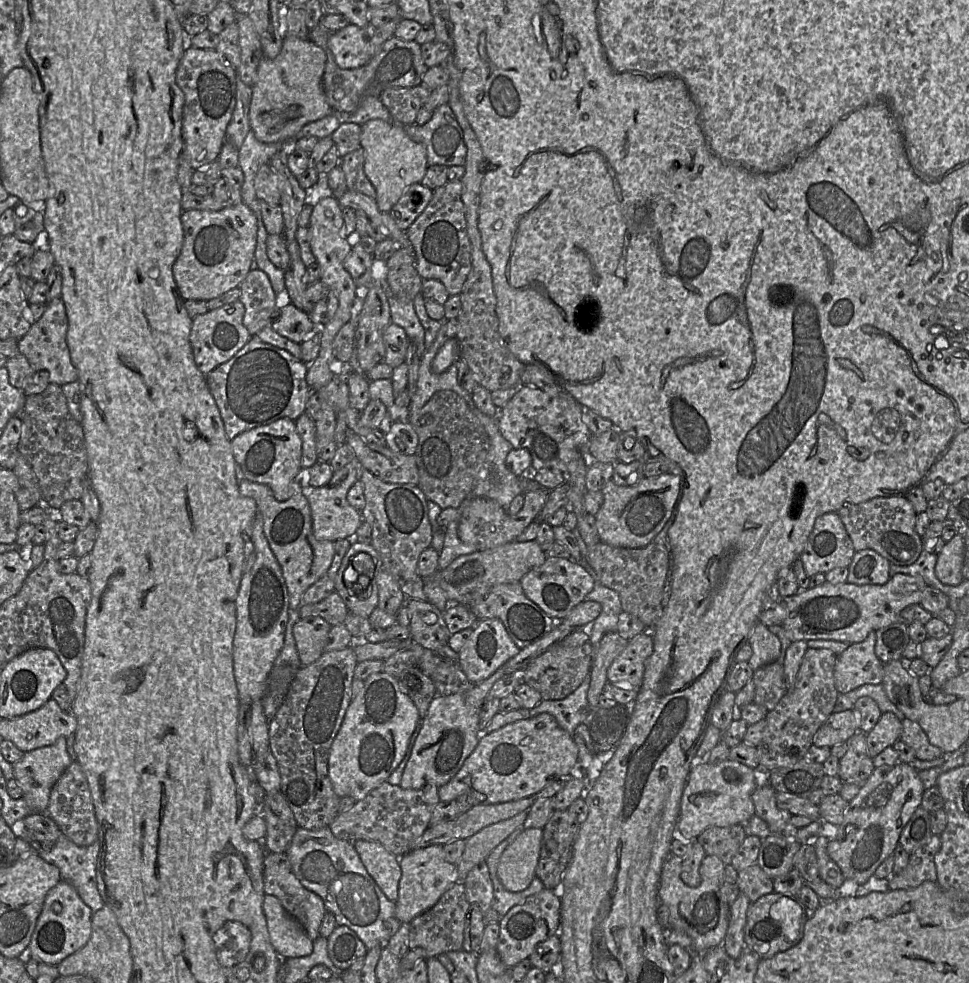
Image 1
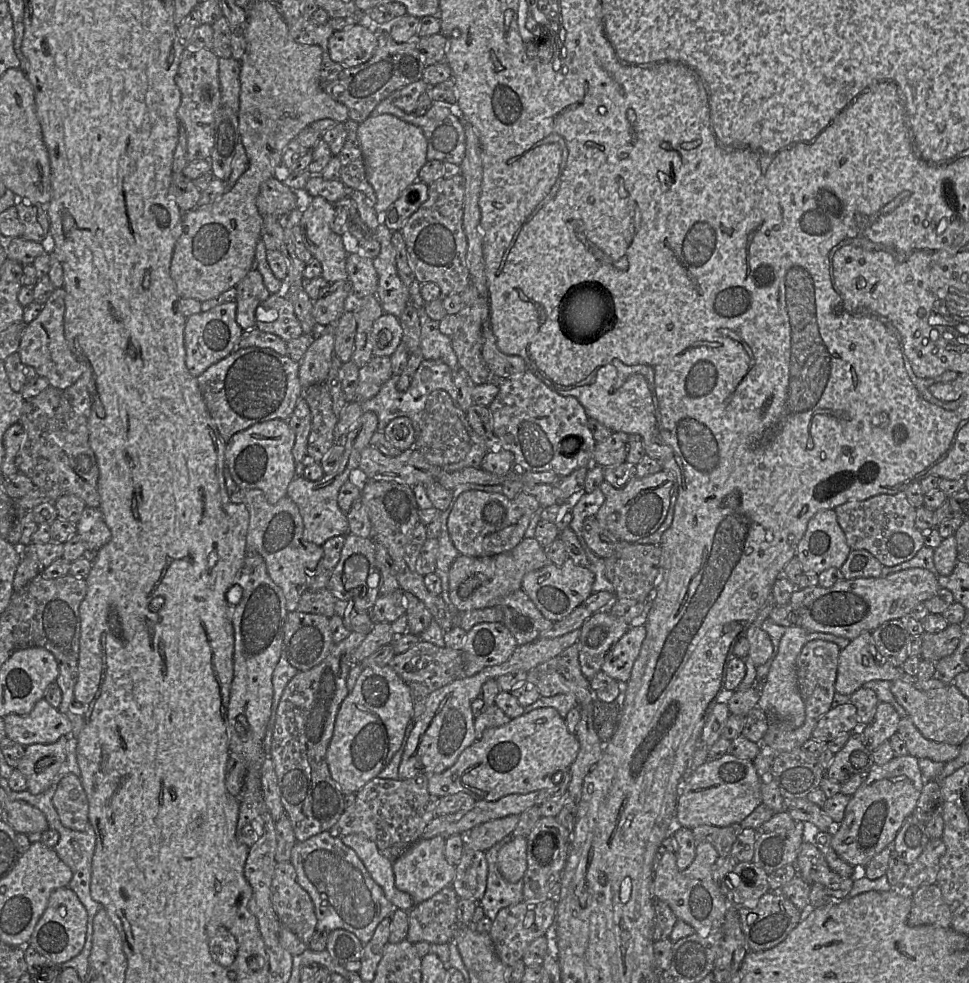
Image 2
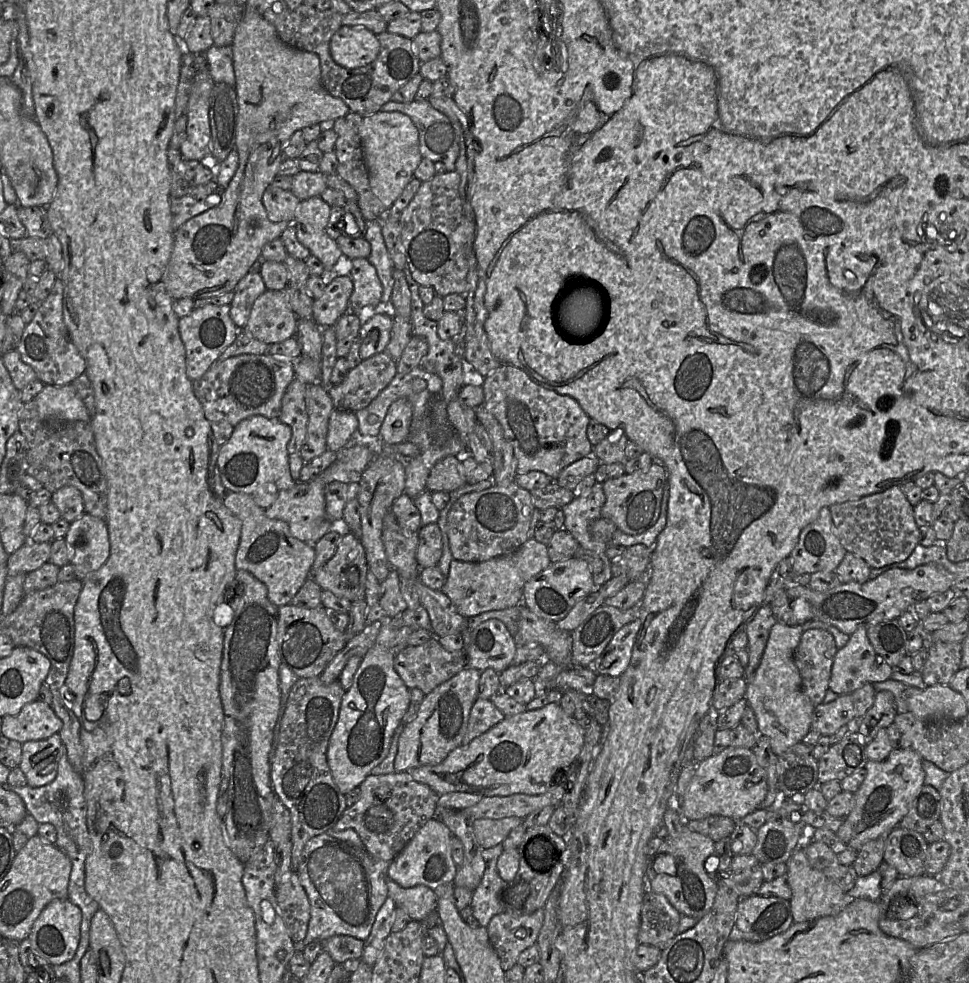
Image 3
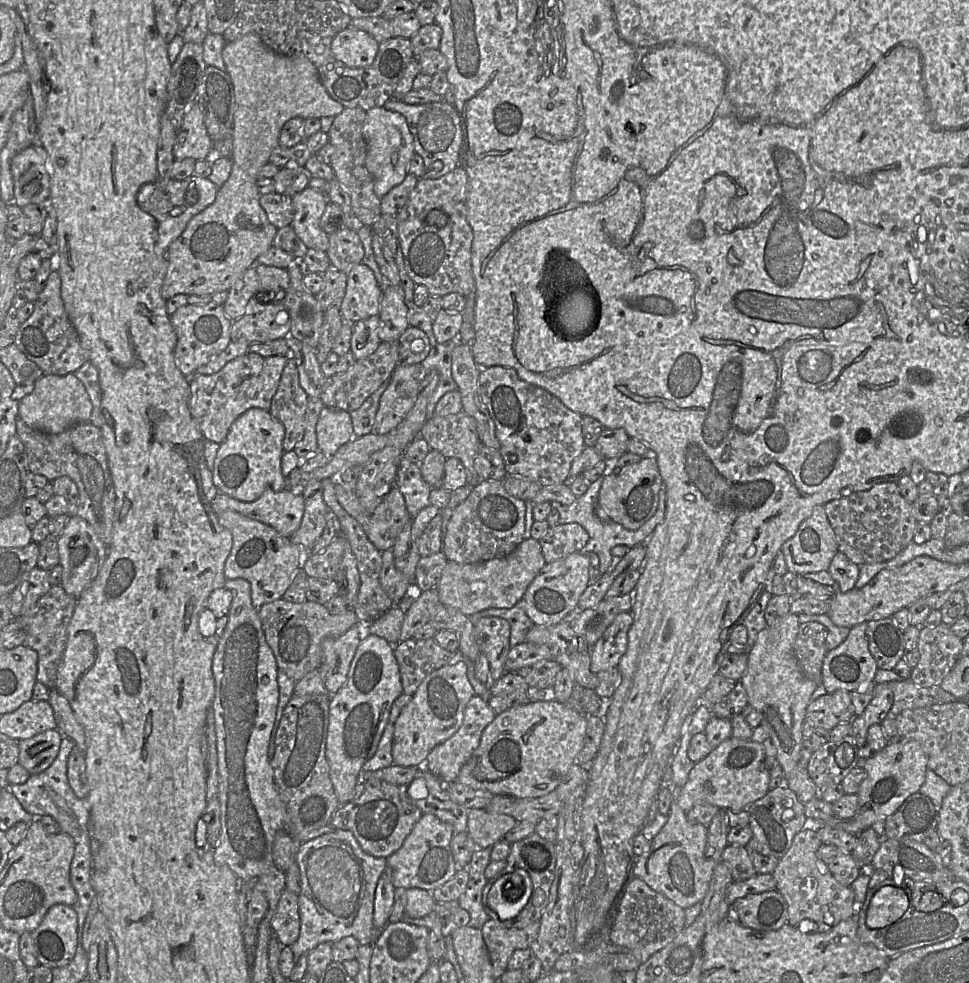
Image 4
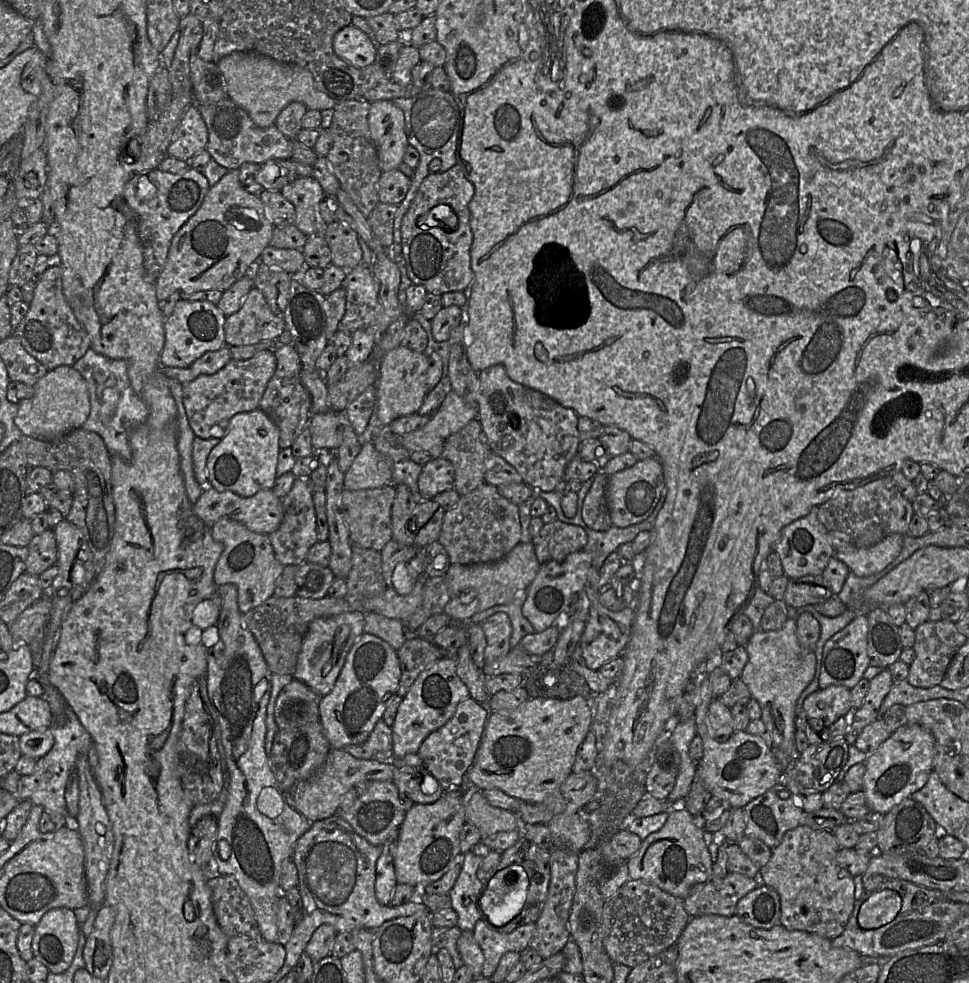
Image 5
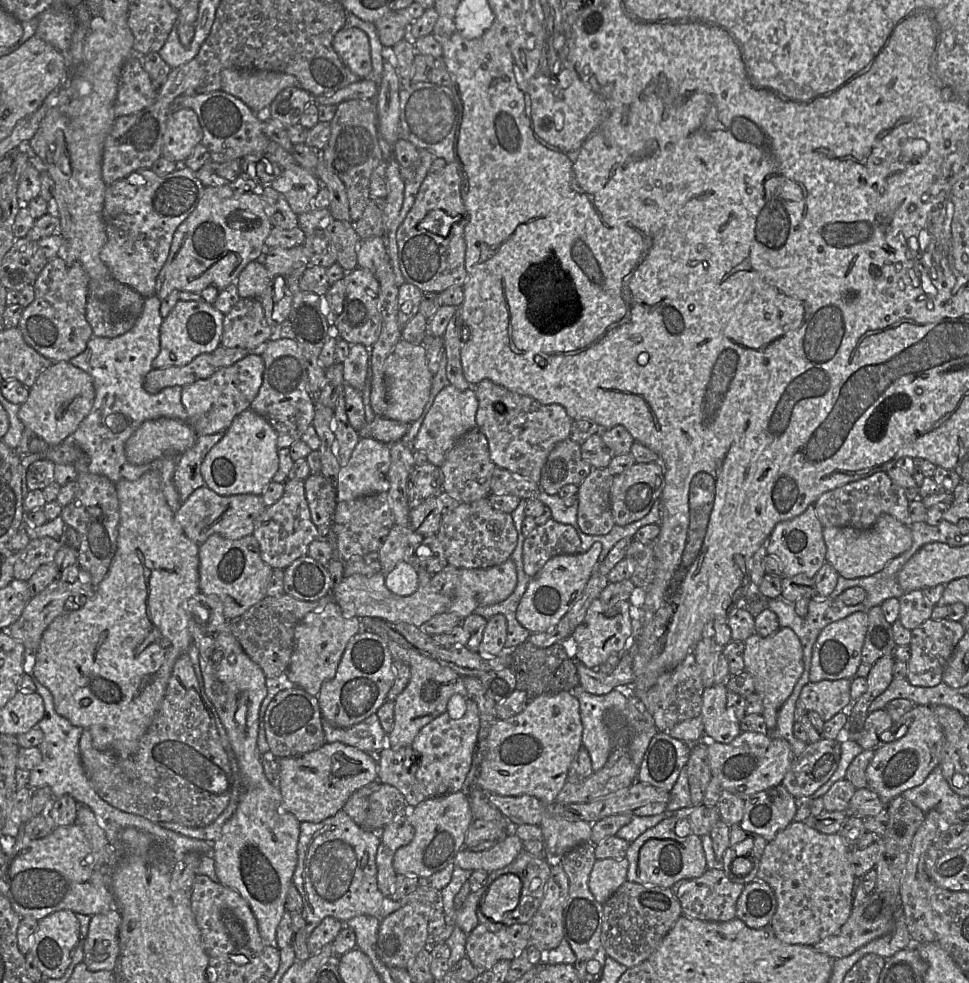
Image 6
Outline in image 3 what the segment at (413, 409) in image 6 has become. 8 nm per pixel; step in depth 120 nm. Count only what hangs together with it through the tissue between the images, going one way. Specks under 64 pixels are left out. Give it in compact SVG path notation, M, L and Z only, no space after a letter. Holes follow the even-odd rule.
M400 398L394 401L382 423L379 439L384 444L402 443L408 440L412 422L413 408L411 403Z

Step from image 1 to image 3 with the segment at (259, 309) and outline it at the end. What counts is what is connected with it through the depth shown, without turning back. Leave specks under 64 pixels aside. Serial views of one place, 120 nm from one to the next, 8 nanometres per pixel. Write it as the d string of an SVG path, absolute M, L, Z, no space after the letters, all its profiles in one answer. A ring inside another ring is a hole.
M249 271L238 282L230 303L230 317L238 328L243 329L247 324L255 300L266 290L260 272Z

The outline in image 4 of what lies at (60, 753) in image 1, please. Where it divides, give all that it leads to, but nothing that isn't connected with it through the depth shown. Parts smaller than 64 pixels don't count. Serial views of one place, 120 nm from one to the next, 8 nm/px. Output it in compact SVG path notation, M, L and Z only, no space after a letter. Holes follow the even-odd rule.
M50 729L34 737L19 741L18 763L30 775L46 770L55 760L63 735L57 729Z

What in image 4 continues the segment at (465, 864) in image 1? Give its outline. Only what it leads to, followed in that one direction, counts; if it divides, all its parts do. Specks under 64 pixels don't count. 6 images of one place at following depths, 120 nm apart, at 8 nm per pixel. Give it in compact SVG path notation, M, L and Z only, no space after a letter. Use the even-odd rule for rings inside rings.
M473 808L468 810L467 833L477 848L492 848L517 823L512 816Z

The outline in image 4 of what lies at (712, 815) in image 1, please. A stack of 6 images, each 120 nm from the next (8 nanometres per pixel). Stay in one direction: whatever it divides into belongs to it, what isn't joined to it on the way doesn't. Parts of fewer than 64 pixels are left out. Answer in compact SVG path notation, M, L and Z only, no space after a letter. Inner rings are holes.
M730 737L704 759L695 763L677 800L685 811L695 805L708 803L720 809L742 811L747 805L764 797L769 791L770 772L765 762L765 751L753 740Z

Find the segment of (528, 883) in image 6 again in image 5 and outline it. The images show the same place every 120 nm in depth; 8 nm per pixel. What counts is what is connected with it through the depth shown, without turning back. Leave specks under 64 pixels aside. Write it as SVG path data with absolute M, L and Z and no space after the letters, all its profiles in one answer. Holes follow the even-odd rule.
M521 837L512 847L501 853L502 854L500 863L492 871L488 872L487 878L484 881L482 881L483 887L480 892L480 896L482 896L482 893L486 890L490 880L499 871L511 865L519 865L525 869L530 879L527 897L523 905L523 908L514 919L500 927L493 926L489 922L488 917L480 909L480 897L478 899L478 910L480 911L481 919L484 920L492 930L500 933L511 933L512 931L523 925L536 923L542 913L543 907L548 896L548 887L551 879L551 851L550 849L544 849L537 846L533 842L527 840L525 837Z

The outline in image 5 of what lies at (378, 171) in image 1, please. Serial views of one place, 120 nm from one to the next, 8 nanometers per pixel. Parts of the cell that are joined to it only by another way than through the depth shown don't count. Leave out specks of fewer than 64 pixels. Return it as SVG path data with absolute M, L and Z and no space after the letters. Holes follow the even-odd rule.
M392 100L370 103L368 125L382 172L396 170L409 146L403 111Z

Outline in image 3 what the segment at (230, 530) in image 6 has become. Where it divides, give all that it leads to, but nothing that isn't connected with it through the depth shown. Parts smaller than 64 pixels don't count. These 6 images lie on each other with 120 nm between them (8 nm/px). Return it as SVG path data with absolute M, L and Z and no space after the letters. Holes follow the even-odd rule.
M316 476L308 482L299 480L296 482L297 484L293 488L279 492L275 502L265 509L265 514L268 518L286 522L293 537L314 545L326 533L336 529L338 525L331 522L326 514L325 488L327 484Z

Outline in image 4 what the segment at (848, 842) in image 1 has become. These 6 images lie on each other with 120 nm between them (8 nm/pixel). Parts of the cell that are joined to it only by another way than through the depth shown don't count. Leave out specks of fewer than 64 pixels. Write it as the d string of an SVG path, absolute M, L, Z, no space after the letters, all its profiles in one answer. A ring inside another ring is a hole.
M902 739L898 743L889 743L883 750L865 760L865 777L858 791L856 817L865 828L879 825L896 812L902 803L918 792L925 782L928 758L920 744L915 740Z

